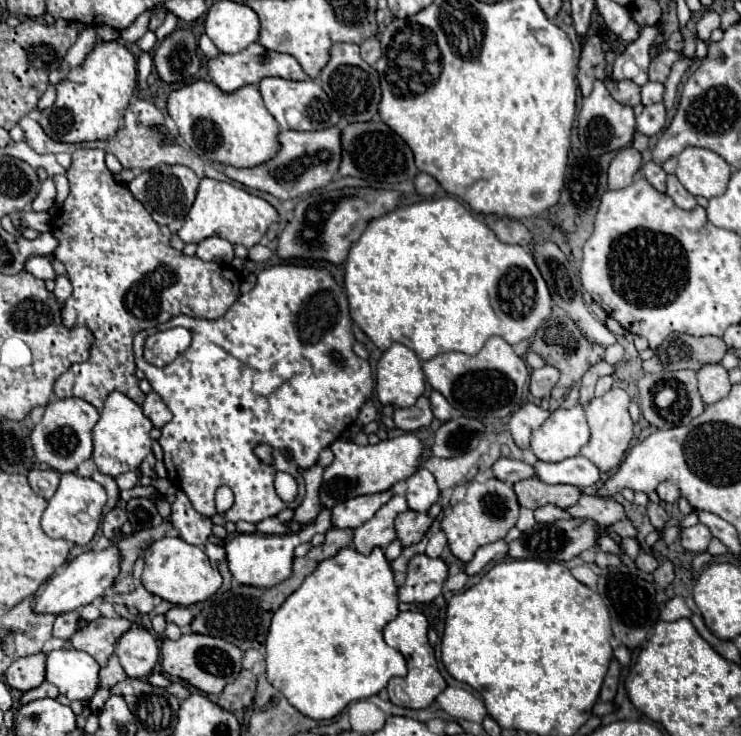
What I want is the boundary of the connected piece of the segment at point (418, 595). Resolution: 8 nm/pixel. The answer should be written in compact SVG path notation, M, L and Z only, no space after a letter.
M415 555L407 567L407 579L399 587L399 601L403 603L429 603L441 591L447 579L447 565L443 559Z

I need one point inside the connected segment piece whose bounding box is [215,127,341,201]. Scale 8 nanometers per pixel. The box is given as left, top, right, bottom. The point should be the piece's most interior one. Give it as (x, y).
(306, 161)

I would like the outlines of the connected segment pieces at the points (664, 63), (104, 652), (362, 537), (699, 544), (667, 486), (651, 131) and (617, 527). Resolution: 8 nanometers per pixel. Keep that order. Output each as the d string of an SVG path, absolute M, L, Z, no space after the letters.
M661 51L657 53L653 59L651 59L651 65L649 65L649 79L651 81L659 81L659 83L665 83L667 77L669 77L669 71L673 67L675 61L681 59L681 51Z
M99 617L97 621L91 621L85 629L79 629L71 637L71 645L79 651L89 653L101 667L105 667L121 633L125 633L129 627L131 623L123 617Z
M393 495L367 523L355 529L353 547L359 553L369 553L373 547L387 547L395 539L395 517L407 509L403 495Z
M703 523L681 529L681 545L683 545L683 549L687 549L691 553L703 553L707 549L711 537L713 537L711 531Z
M663 481L663 483L657 487L657 493L659 493L661 501L665 501L665 503L675 503L675 501L681 497L679 489L677 489L673 483L669 483L669 481Z
M655 103L651 107L645 107L643 113L637 117L637 131L647 137L653 137L665 127L665 121L667 121L667 113L663 103Z
M623 519L623 521L613 523L609 529L613 529L615 533L619 533L621 537L631 537L631 539L637 539L637 529L635 529L635 525L633 525L629 519Z

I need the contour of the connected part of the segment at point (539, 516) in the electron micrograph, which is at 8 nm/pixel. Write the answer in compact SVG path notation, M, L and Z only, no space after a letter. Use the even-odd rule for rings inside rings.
M543 505L535 511L535 519L539 523L553 523L553 521L559 521L559 519L571 519L571 515L557 505Z

